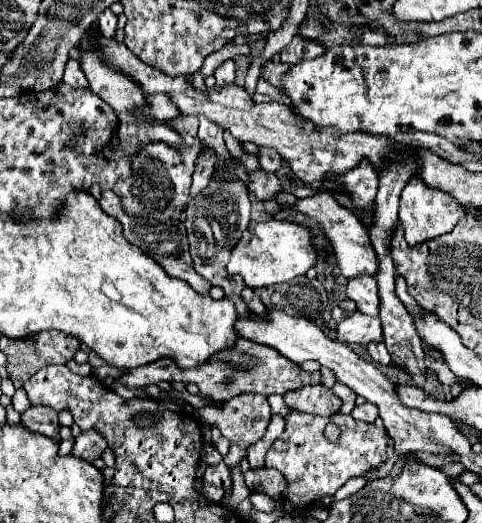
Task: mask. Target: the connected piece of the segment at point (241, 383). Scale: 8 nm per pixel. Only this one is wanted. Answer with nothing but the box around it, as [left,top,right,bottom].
[118,338,320,402]

